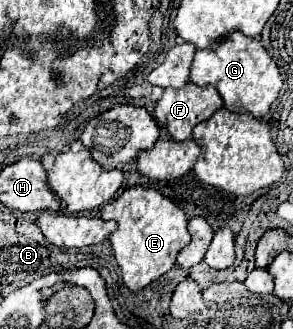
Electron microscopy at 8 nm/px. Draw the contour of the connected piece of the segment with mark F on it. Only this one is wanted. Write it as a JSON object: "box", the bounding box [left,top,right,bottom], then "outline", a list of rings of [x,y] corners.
{"box":[154,82,222,142],"outline":[[[188,82],[180,90],[164,90],[164,96],[156,104],[154,118],[170,132],[176,142],[184,142],[192,136],[196,124],[208,120],[220,108],[222,98],[216,88],[200,88]]]}

